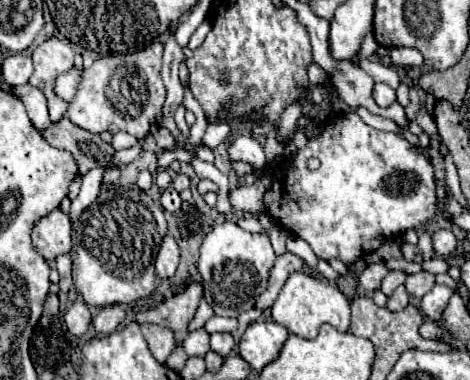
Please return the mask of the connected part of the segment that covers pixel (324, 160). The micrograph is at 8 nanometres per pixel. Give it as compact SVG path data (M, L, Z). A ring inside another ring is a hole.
M346 112L328 120L314 138L308 138L304 148L290 156L280 170L272 172L272 188L264 192L262 202L266 214L286 232L306 240L318 258L338 258L350 266L374 252L382 242L394 240L406 230L422 228L436 214L434 168L424 156L412 152L410 144L398 134L376 130L364 124L358 114ZM312 156L320 160L320 168L314 172L306 168L306 160Z

